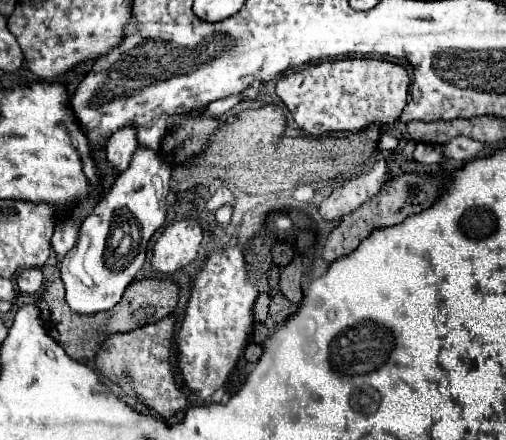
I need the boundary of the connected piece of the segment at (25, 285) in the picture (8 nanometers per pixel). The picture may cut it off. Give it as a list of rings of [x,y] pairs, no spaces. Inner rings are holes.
[[[24,269],[16,277],[16,285],[22,293],[36,293],[42,285],[42,271],[40,269]]]

